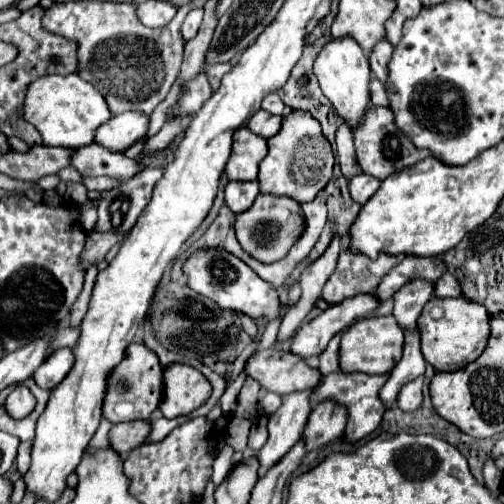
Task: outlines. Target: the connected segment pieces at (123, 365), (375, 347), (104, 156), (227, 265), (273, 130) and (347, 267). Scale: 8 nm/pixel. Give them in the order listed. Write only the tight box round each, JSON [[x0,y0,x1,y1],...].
[[103,343,163,423],[339,315,403,375],[71,143,139,179],[183,247,281,321],[247,109,283,139],[321,249,403,305]]

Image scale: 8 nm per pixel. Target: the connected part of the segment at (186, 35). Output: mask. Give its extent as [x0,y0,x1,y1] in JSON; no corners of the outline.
[181,9,203,41]

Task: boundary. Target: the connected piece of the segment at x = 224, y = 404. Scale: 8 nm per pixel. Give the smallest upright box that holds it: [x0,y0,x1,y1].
[220,370,246,415]

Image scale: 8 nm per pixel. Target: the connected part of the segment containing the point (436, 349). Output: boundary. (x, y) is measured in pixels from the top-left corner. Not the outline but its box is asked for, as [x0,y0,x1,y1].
[417,297,489,371]

